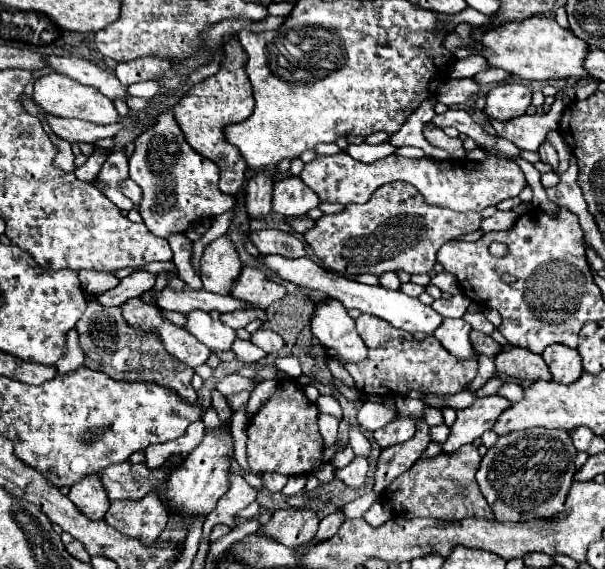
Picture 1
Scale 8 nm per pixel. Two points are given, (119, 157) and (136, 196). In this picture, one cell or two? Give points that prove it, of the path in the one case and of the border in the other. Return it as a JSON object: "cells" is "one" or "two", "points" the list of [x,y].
{"cells":"two","points":[[129,178],[120,184],[121,191],[125,197],[132,201],[135,207]]}

